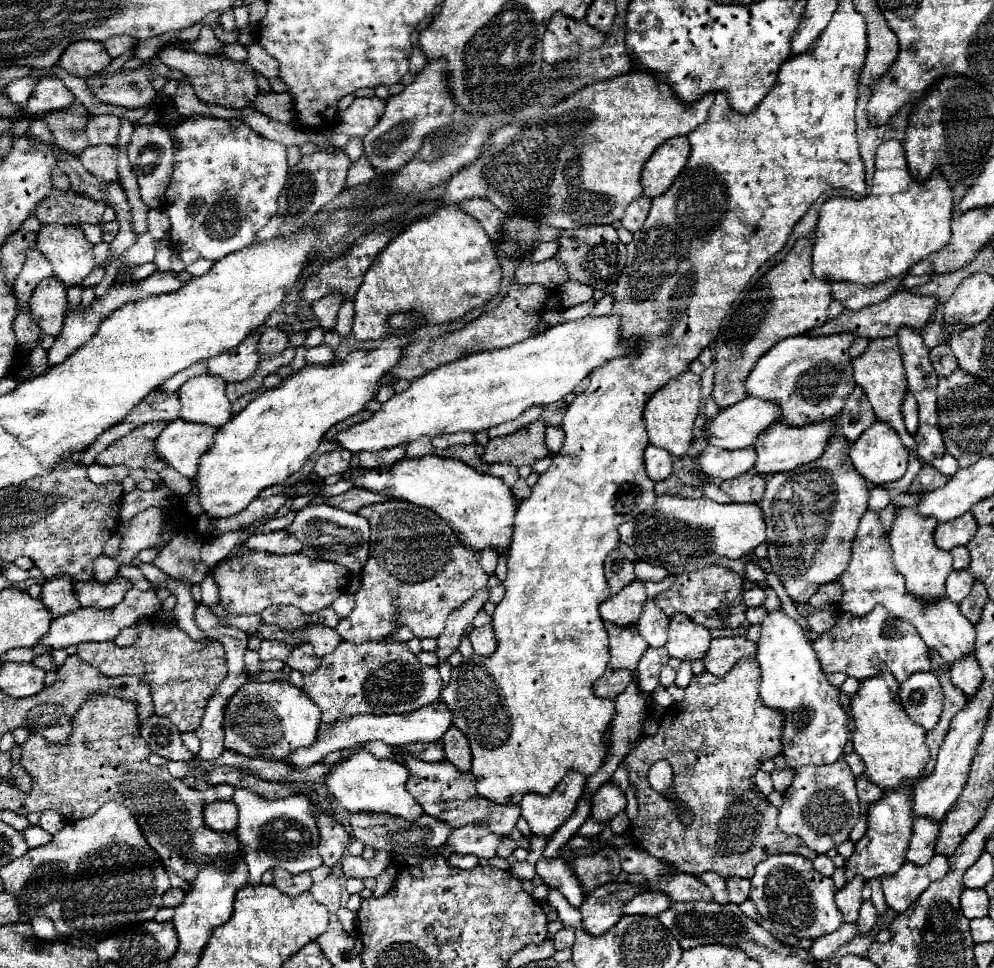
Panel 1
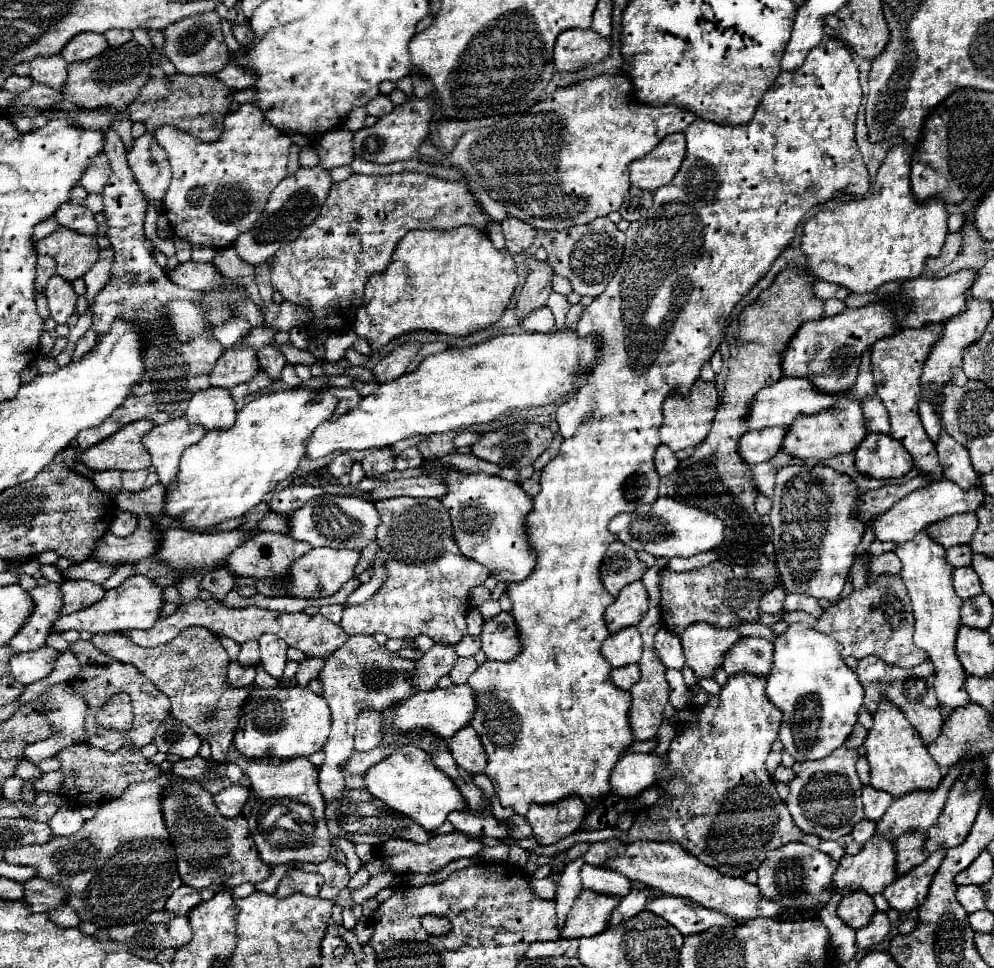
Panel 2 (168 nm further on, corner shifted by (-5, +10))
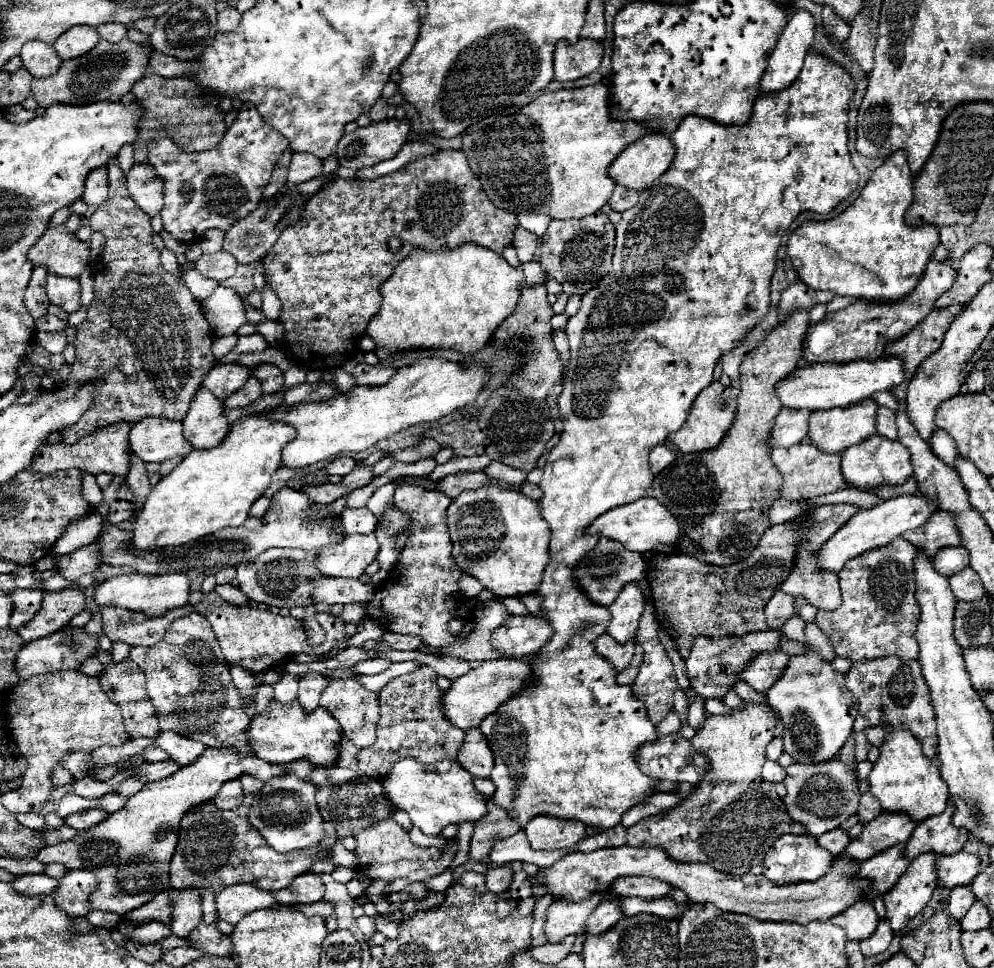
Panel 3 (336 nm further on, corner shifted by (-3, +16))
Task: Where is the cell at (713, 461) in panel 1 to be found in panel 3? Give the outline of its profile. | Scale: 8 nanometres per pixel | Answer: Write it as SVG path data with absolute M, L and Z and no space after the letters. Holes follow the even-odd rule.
M783 408L773 420L767 446L789 448L801 442L807 436L807 422L809 422L809 412L789 412L789 408Z

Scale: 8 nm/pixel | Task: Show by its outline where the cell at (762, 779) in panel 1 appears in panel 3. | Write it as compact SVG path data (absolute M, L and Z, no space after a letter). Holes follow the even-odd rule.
M773 738L767 746L767 758L769 760L779 760L779 756L783 754L783 738Z

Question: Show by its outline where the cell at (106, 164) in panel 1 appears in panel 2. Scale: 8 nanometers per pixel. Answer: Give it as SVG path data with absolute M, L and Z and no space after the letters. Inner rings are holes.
M99 154L91 162L91 166L85 170L85 174L81 178L81 186L89 194L101 194L101 190L107 184L109 176L111 176L111 168L109 168L109 162L107 162L107 156L105 154Z

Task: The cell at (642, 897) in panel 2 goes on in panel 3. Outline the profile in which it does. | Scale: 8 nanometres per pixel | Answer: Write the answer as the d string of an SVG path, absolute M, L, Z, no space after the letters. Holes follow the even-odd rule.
M617 898L603 900L603 902L599 904L599 908L589 916L585 934L601 934L601 932L609 930L613 924L617 924L619 918L623 918L621 902L619 902Z

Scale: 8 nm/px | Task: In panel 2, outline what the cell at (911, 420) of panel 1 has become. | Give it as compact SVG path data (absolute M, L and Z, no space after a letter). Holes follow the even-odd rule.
M919 402L919 416L921 416L923 428L929 434L929 438L933 442L937 442L937 438L939 438L939 434L941 434L943 428L941 428L941 420L939 420L935 408L929 402Z

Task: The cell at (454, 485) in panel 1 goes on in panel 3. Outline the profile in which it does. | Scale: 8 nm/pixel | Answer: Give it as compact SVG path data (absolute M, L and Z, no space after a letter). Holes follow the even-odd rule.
M485 484L479 490L467 490L461 496L453 498L451 508L447 508L449 534L453 542L453 558L463 572L479 578L487 590L491 590L497 598L519 596L527 592L535 592L537 584L543 578L543 570L549 562L549 538L551 530L545 524L539 502L527 498L519 490L501 488L497 484Z

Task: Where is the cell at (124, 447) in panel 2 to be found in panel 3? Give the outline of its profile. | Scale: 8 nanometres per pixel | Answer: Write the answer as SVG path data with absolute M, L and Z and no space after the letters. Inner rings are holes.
M117 422L117 424L109 424L101 430L95 430L93 434L81 438L79 442L75 444L65 444L65 442L59 442L59 444L45 444L37 450L37 456L31 464L31 470L35 472L43 472L43 474L53 474L57 470L69 470L69 468L77 468L81 472L89 472L93 476L101 474L101 472L109 472L109 474L119 474L119 476L125 476L129 472L129 466L131 466L131 448L129 448L129 442L127 442L127 436L129 436L129 430L133 428L131 422Z

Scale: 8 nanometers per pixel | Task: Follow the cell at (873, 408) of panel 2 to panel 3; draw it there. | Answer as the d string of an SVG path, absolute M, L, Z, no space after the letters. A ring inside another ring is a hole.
M881 406L877 410L877 434L895 440L897 438L897 426L895 426L895 412L891 408Z

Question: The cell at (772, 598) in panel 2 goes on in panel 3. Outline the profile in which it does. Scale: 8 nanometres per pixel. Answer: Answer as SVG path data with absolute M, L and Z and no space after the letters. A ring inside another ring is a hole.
M777 590L773 594L773 598L765 606L767 624L769 624L769 628L775 628L775 630L779 630L783 626L783 622L787 618L791 618L793 614L797 614L797 610L795 610L795 598L785 594L783 590Z

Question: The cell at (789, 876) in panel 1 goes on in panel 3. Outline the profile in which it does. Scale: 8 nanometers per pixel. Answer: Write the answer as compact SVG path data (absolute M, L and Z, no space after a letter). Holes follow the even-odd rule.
M785 834L767 852L763 860L763 874L769 880L775 880L777 884L793 884L793 882L803 882L803 880L817 880L825 876L831 870L831 866L833 866L833 856L825 852L825 848L821 848L813 836Z

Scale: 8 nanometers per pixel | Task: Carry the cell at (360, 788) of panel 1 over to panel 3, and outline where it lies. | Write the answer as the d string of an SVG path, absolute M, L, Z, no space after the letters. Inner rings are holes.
M405 758L393 764L381 782L385 798L393 806L405 810L413 826L417 826L423 834L439 836L447 824L459 824L465 820L477 822L487 812L485 796L475 790L473 776L469 776L469 772L465 772L465 768L461 768L455 760L423 764L419 760Z

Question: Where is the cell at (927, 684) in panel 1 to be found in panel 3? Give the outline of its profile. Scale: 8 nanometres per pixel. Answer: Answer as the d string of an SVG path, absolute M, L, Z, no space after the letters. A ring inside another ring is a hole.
M887 656L879 660L861 660L851 666L845 674L847 688L857 696L859 712L855 718L855 732L869 726L883 726L883 722L895 728L911 730L923 744L923 752L935 760L937 756L937 734L935 734L935 712L929 696L929 688L921 674L917 660L901 660L897 656Z

